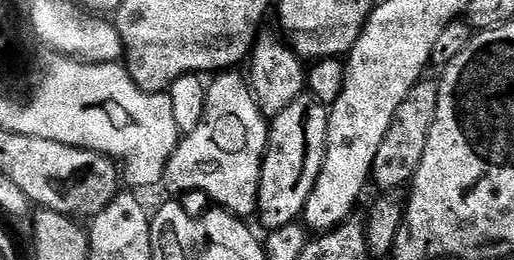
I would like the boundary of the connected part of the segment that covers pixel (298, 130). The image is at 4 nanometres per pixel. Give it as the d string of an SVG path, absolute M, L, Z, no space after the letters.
M308 94L295 98L287 110L272 117L259 201L259 217L265 230L296 224L302 219L307 198L319 178L319 170L323 170L328 125L329 108Z

